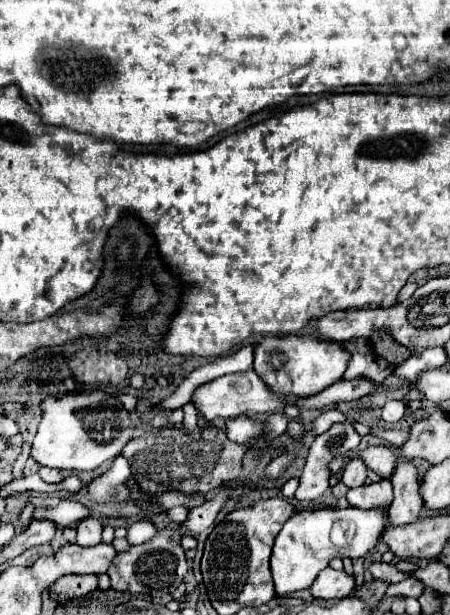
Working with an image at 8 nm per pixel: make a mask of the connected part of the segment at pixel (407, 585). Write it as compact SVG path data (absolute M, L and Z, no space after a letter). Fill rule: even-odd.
M405 579L401 583L393 583L385 595L401 595L401 597L413 597L413 599L419 599L421 593L423 593L425 585L419 581L419 579Z

